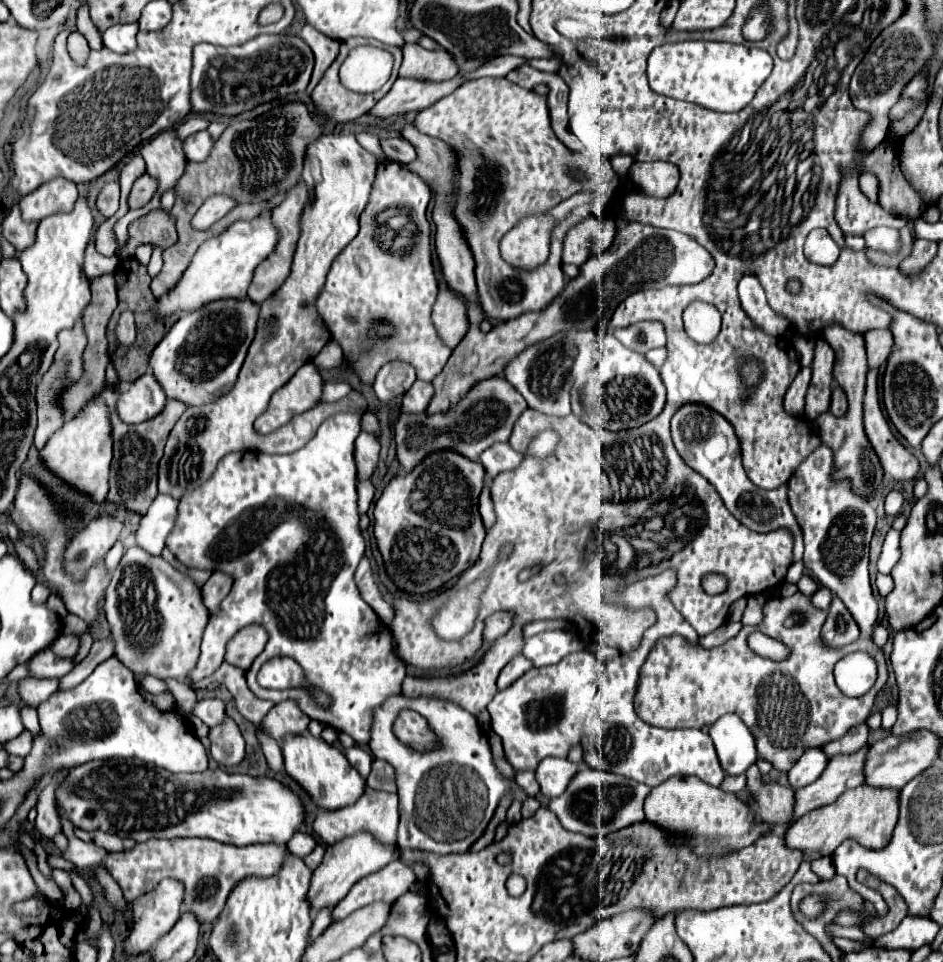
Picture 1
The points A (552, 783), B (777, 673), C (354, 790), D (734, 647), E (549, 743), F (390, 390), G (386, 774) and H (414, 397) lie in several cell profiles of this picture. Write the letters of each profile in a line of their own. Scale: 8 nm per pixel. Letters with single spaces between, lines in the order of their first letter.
A
B D
C
E
F
G
H

